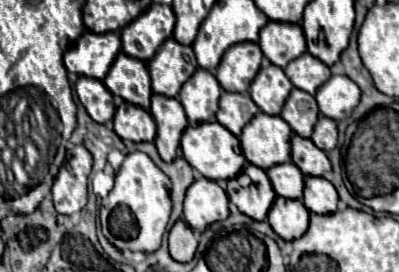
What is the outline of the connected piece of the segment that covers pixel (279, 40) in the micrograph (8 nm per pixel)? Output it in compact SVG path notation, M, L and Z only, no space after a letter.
M267 21L267 25L259 31L259 47L277 67L285 67L289 61L307 51L301 25L281 21Z

